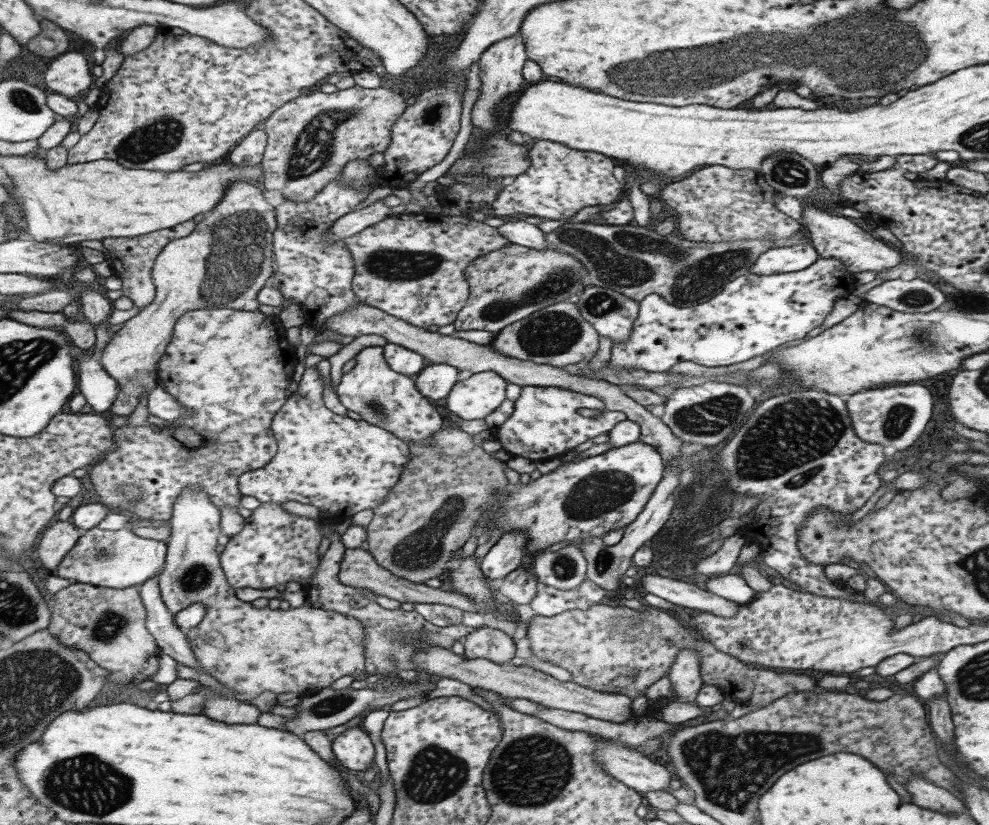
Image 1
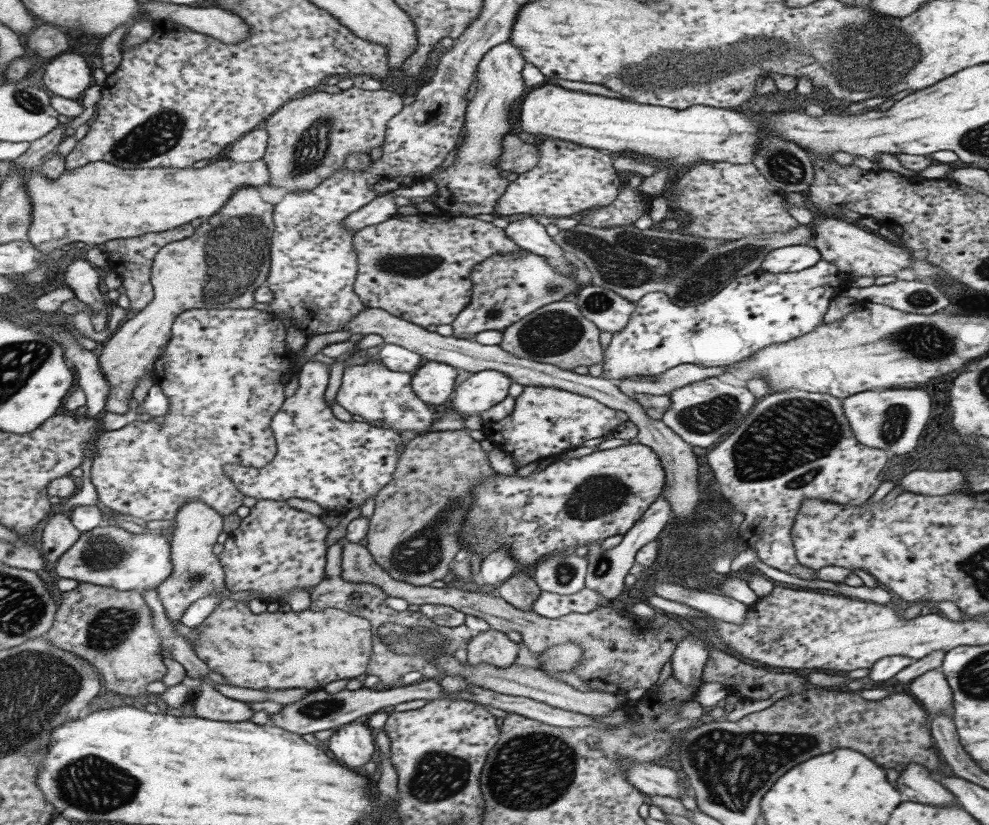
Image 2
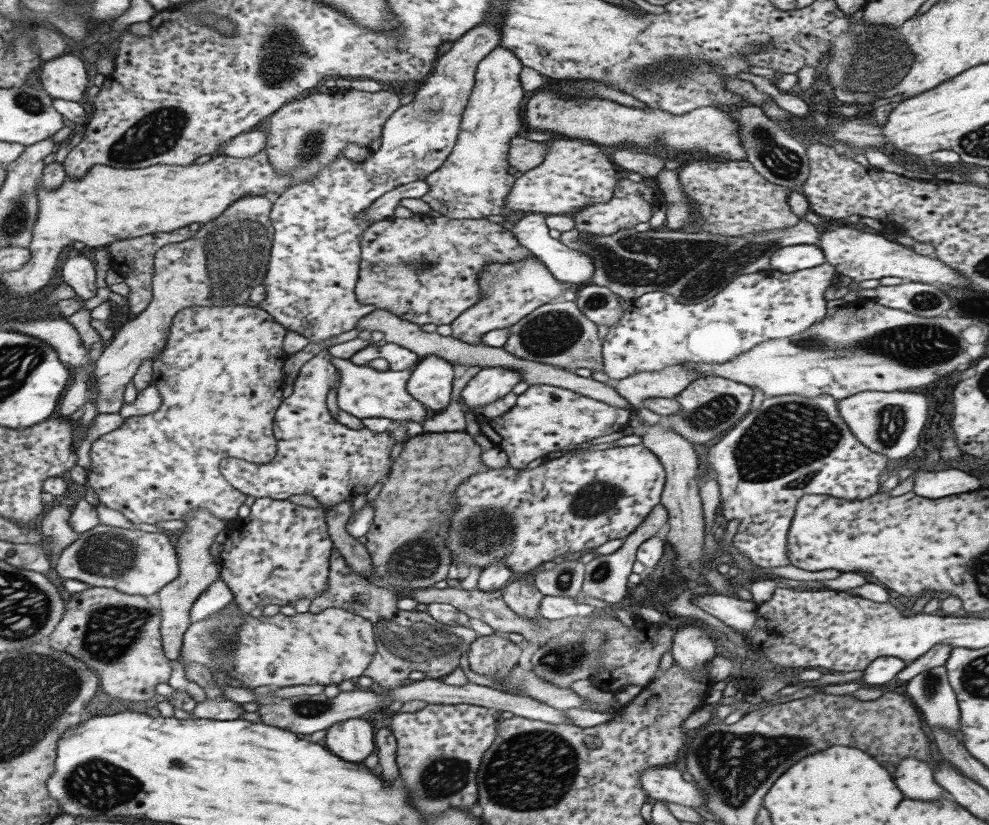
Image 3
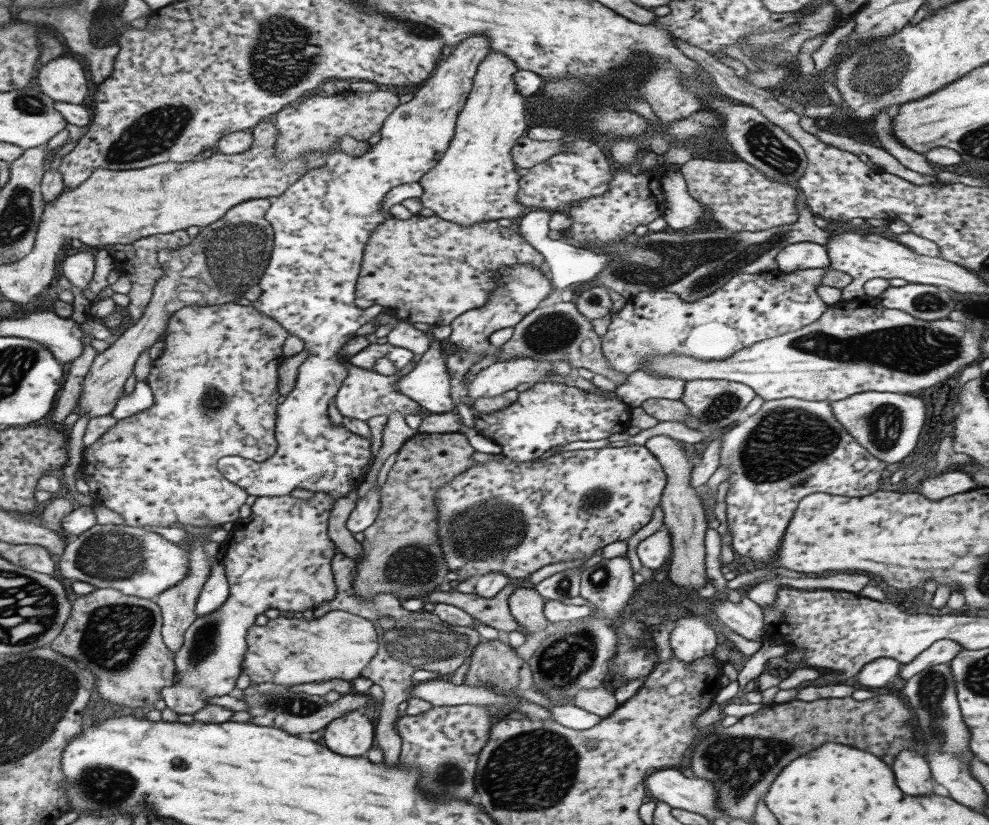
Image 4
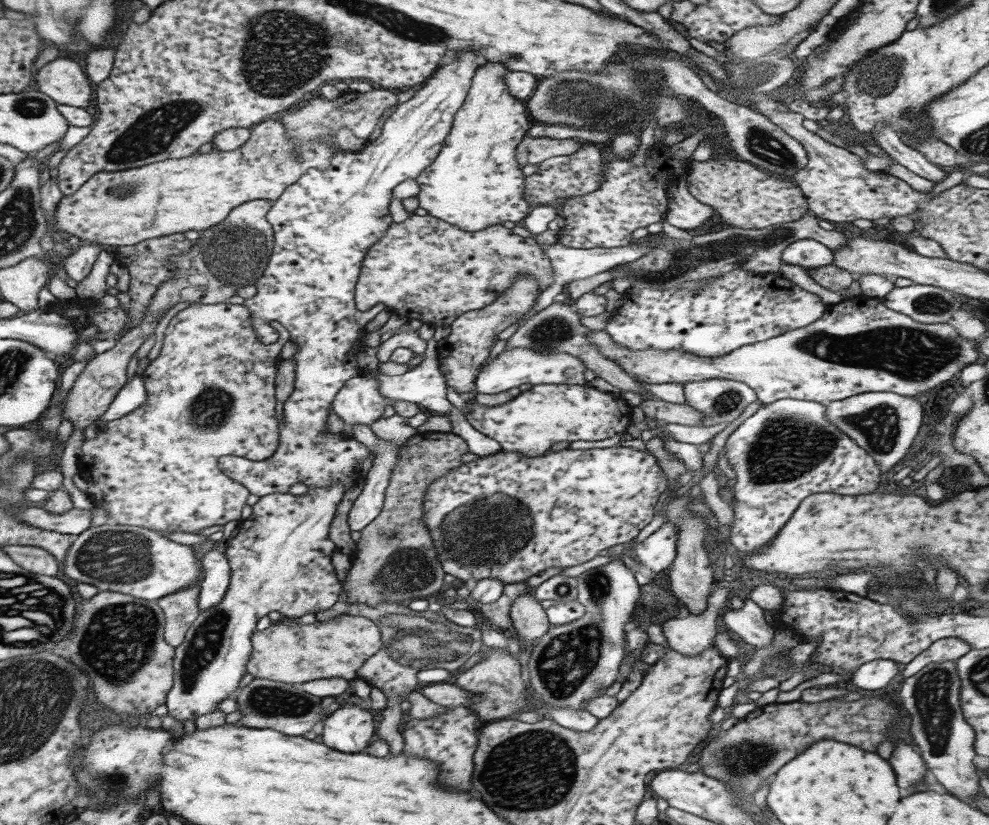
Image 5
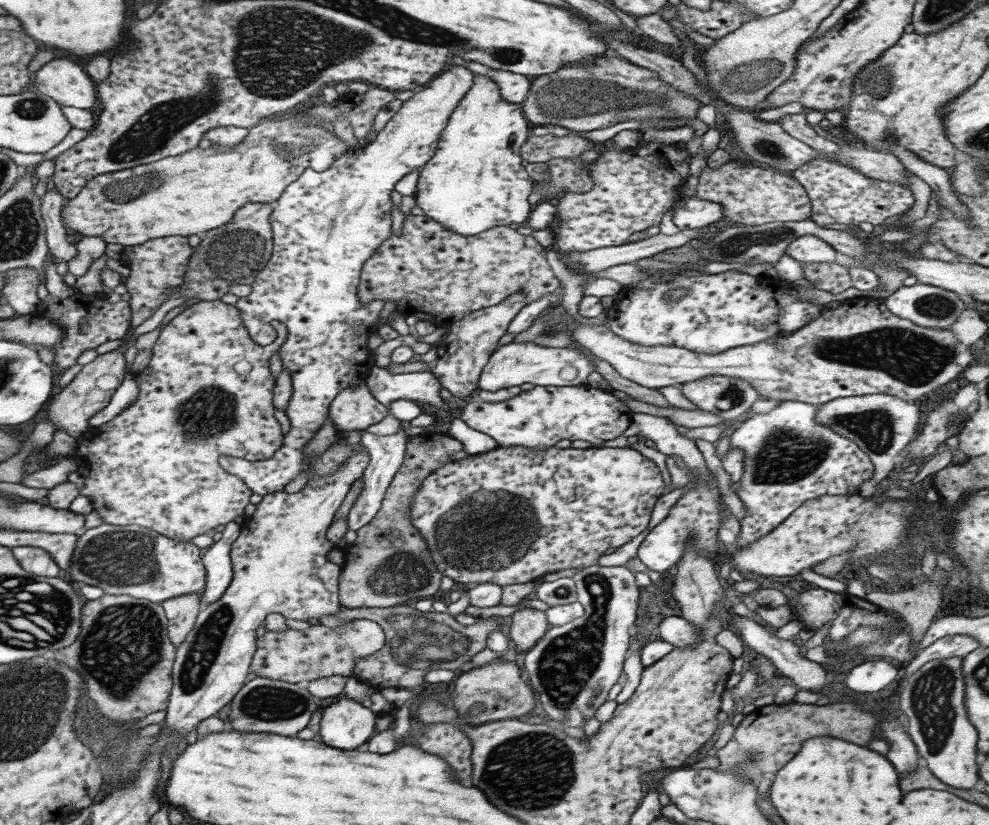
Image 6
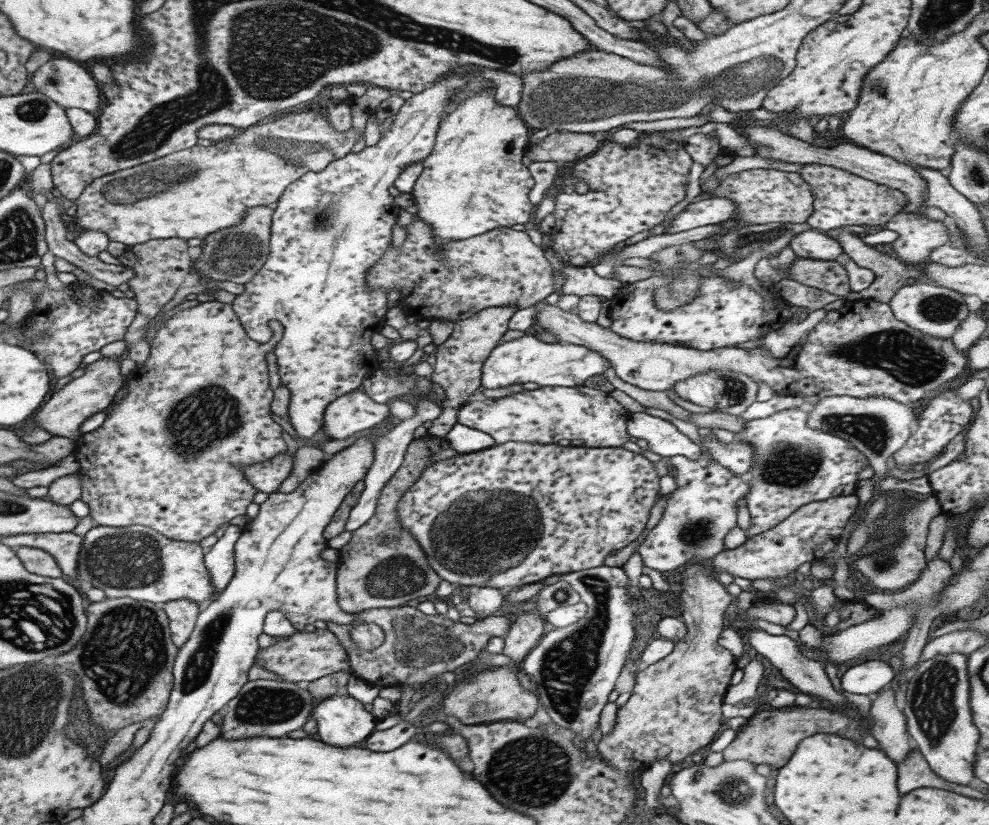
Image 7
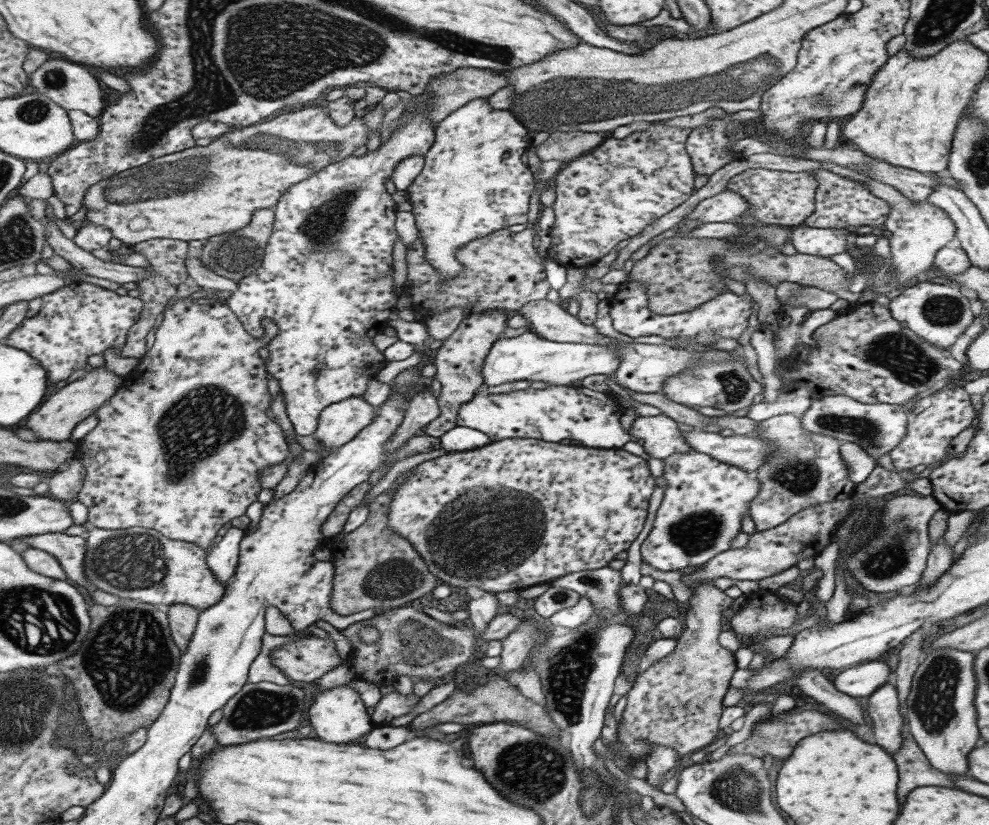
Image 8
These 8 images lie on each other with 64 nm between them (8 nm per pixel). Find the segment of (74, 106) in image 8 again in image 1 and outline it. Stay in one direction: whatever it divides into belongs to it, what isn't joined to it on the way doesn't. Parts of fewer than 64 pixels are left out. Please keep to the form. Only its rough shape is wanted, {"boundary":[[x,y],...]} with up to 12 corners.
{"boundary":[[69,49],[51,62],[44,80],[74,98],[92,86],[86,58]]}

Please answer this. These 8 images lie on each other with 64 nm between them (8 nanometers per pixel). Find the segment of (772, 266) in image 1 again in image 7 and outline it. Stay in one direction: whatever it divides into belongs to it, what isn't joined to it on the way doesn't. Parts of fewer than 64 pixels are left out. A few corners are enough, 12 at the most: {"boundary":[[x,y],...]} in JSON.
{"boundary":[[817,229],[796,234],[797,257],[834,261],[840,241]]}

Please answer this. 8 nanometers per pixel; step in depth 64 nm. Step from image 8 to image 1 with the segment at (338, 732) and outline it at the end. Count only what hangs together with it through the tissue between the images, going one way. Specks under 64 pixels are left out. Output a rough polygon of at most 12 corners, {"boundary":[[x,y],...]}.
{"boundary":[[362,726],[331,739],[344,766],[374,767],[374,744]]}

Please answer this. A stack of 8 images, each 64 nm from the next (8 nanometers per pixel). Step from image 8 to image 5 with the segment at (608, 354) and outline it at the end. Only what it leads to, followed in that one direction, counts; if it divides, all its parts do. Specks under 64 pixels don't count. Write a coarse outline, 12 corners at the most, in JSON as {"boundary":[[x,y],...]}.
{"boundary":[[503,351],[478,373],[475,394],[522,384],[584,385],[573,354]]}

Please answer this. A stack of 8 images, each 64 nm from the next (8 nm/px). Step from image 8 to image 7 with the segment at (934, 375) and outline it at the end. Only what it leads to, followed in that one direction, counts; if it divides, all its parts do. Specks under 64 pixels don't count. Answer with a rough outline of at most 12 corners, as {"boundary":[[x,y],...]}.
{"boundary":[[846,299],[806,342],[700,351],[636,342],[545,300],[535,325],[653,392],[712,369],[774,395],[907,405],[967,371],[966,352]]}

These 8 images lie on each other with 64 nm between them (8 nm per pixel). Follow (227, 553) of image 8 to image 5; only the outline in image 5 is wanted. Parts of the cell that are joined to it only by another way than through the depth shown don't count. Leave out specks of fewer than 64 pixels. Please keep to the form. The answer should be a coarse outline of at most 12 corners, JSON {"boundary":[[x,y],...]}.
{"boundary":[[239,521],[224,525],[224,536],[202,562],[205,576],[199,611],[224,598],[230,582],[228,544]]}

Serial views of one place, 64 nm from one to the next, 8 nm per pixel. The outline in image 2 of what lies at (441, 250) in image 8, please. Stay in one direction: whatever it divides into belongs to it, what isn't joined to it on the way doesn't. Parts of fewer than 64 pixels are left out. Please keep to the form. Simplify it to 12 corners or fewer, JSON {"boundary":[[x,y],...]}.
{"boundary":[[506,41],[478,63],[466,135],[429,197],[450,216],[495,214],[496,167],[527,87]]}

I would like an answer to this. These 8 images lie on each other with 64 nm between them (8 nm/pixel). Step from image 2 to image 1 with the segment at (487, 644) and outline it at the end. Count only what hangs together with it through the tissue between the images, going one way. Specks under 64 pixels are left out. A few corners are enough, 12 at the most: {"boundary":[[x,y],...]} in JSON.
{"boundary":[[488,626],[474,629],[462,642],[468,660],[510,663],[513,638]]}

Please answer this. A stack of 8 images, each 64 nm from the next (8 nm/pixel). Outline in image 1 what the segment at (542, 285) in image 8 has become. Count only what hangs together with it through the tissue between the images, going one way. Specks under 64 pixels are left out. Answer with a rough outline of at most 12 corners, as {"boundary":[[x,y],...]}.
{"boundary":[[392,214],[344,239],[359,302],[456,321],[466,266],[511,242],[465,215]]}

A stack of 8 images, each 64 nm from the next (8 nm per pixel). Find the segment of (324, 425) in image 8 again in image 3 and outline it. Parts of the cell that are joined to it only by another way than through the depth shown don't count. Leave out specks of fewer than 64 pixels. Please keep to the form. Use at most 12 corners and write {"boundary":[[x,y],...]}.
{"boundary":[[332,358],[339,410],[412,420],[427,408],[406,391],[412,370],[378,371]]}

